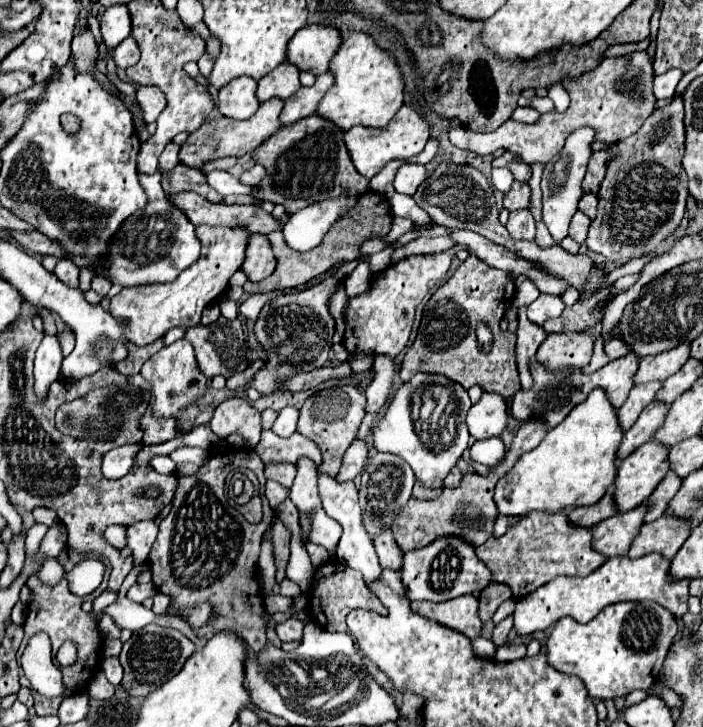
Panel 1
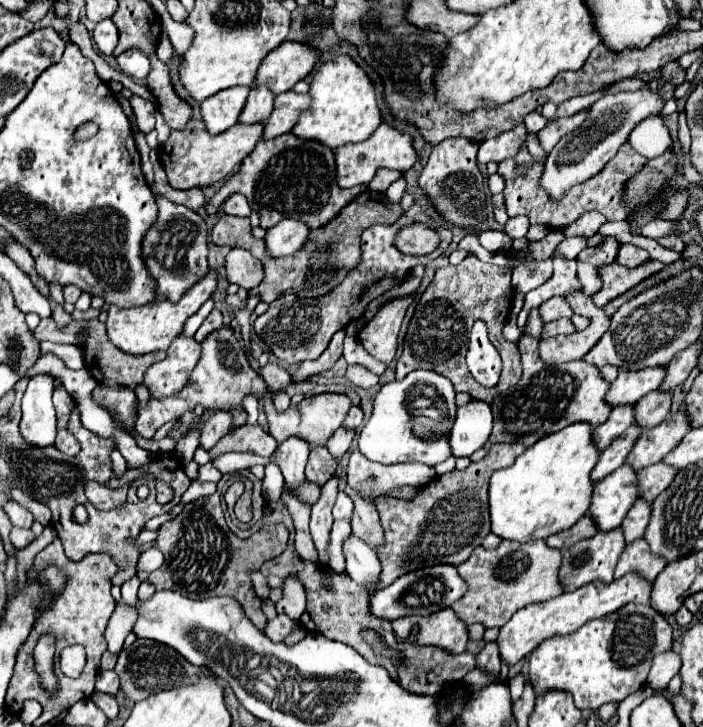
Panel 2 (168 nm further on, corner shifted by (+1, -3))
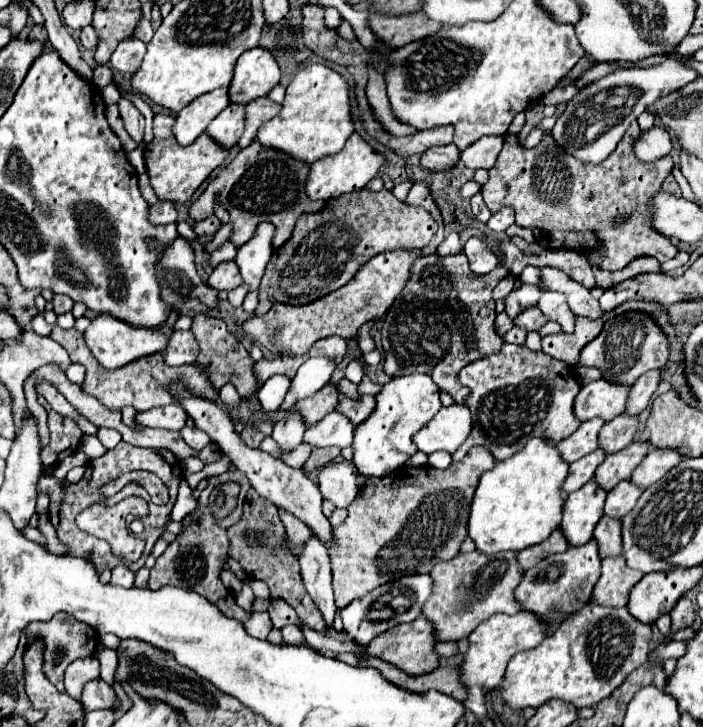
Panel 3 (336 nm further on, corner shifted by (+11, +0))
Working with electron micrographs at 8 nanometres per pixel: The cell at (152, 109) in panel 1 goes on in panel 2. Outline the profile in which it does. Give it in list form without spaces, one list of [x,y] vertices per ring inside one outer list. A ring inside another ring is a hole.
[[[131,96],[129,102],[131,102],[133,112],[137,116],[139,130],[145,132],[145,134],[151,132],[155,128],[155,110],[157,110],[155,104],[149,102],[149,100],[145,100],[145,98],[141,98],[141,96]]]

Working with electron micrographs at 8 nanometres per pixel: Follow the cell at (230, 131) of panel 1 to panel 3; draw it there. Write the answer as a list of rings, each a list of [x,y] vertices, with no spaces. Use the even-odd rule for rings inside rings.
[[[159,113],[155,115],[153,121],[153,141],[145,147],[145,167],[147,167],[147,175],[149,175],[149,183],[155,191],[155,195],[163,201],[171,201],[171,203],[187,203],[193,193],[197,191],[197,187],[209,177],[209,173],[219,167],[225,157],[227,157],[227,149],[219,147],[209,135],[201,135],[193,145],[181,147],[177,145],[171,127],[173,127],[173,117],[167,113]]]

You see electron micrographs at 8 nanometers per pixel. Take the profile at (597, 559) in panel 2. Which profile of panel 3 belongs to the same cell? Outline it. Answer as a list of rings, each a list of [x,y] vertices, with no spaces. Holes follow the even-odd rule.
[[[591,539],[581,547],[569,547],[565,553],[549,555],[545,561],[539,561],[533,569],[523,573],[523,579],[515,589],[515,599],[521,603],[521,611],[537,615],[541,623],[547,625],[547,635],[553,635],[565,619],[589,603],[593,585],[597,583],[599,575],[601,557],[597,553],[597,541]]]

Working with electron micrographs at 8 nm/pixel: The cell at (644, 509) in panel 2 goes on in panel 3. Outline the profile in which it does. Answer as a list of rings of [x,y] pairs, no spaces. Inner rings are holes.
[[[601,517],[593,537],[597,539],[597,547],[603,559],[621,555],[621,523],[619,521],[611,517]]]

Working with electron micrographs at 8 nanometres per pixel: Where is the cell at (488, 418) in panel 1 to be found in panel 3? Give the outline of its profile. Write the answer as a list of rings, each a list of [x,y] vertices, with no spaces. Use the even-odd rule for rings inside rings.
[[[455,403],[451,407],[443,407],[423,429],[413,437],[417,451],[433,453],[433,451],[449,451],[453,453],[471,431],[471,413],[465,405]]]

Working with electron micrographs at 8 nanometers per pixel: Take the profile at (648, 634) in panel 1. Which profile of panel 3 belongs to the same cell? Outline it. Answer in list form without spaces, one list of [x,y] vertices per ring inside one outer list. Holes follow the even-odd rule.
[[[589,605],[583,607],[575,617],[569,617],[553,637],[543,639],[537,647],[517,653],[507,669],[505,669],[505,681],[501,685],[501,697],[503,703],[515,711],[533,707],[551,701],[551,699],[563,699],[567,703],[573,703],[575,707],[593,707],[601,699],[609,697],[613,689],[617,689],[625,677],[637,669],[641,663],[645,663],[649,655],[649,639],[651,639],[651,625],[645,625],[629,615],[627,607],[621,609],[607,609],[601,605]]]

